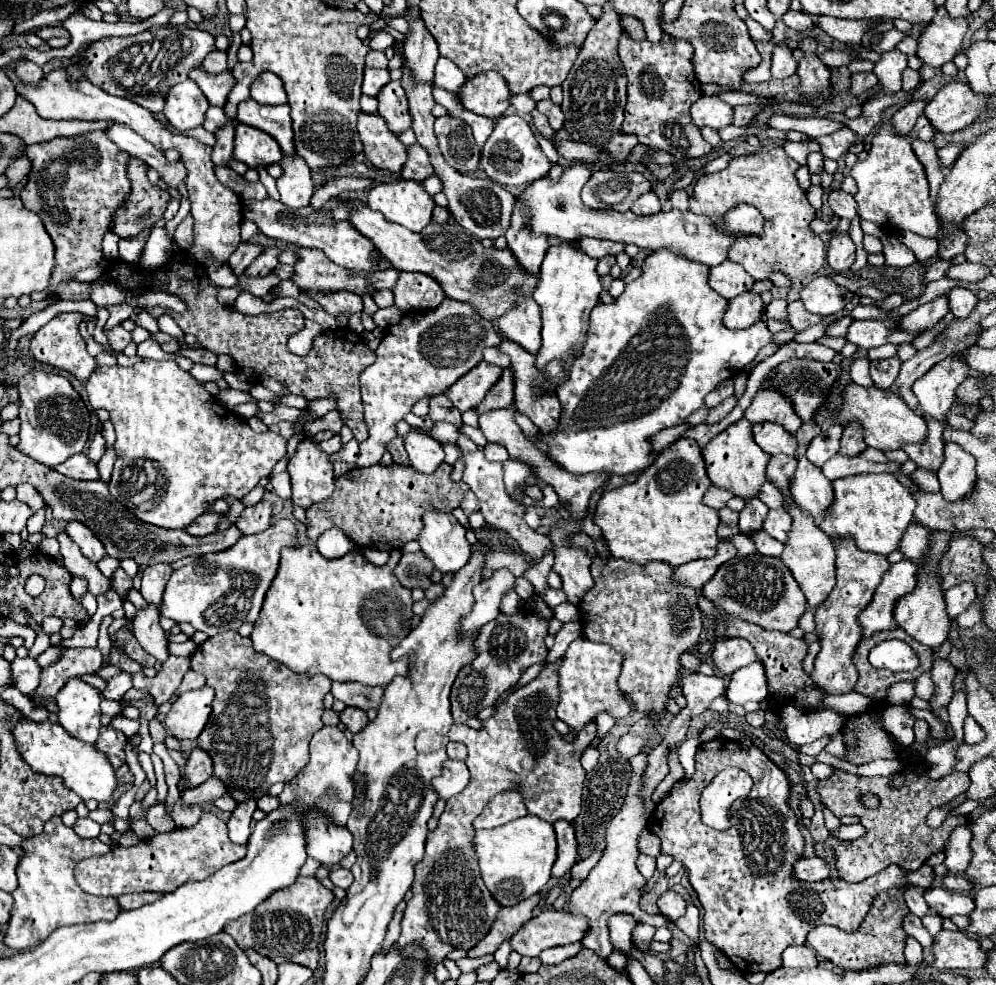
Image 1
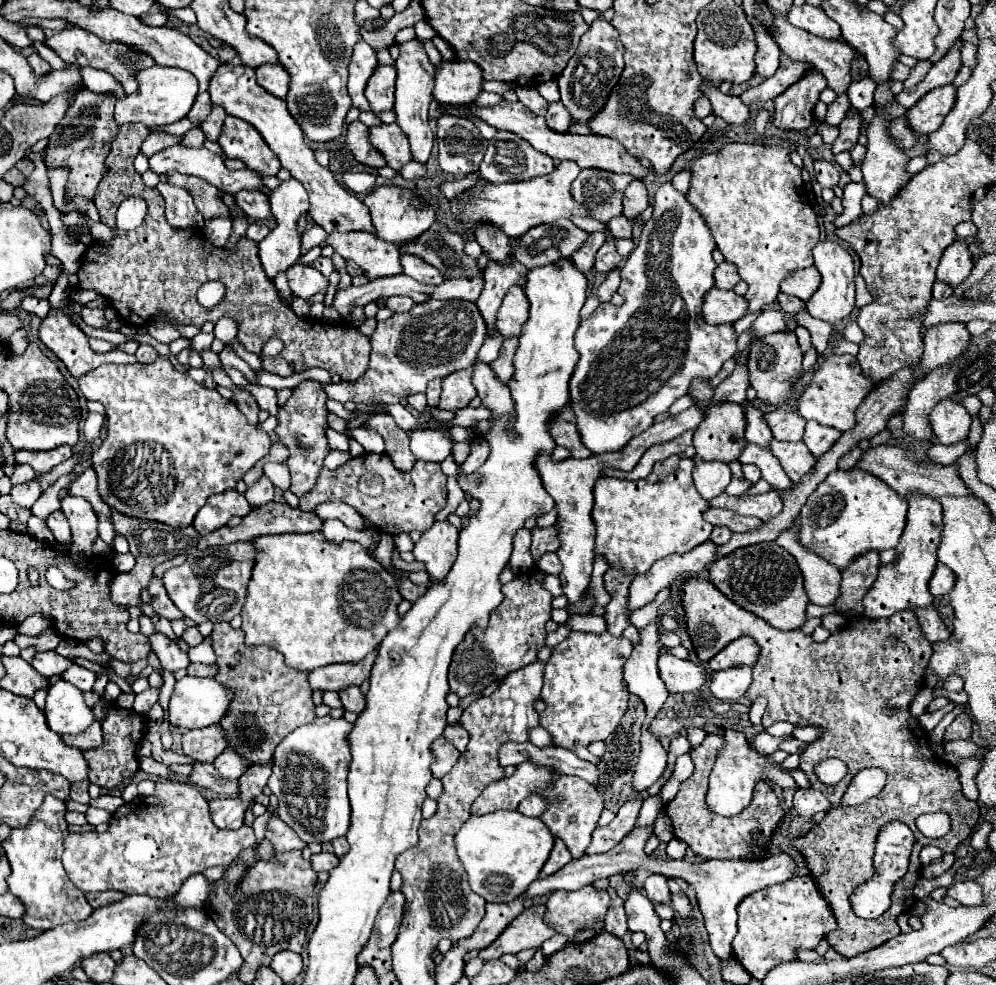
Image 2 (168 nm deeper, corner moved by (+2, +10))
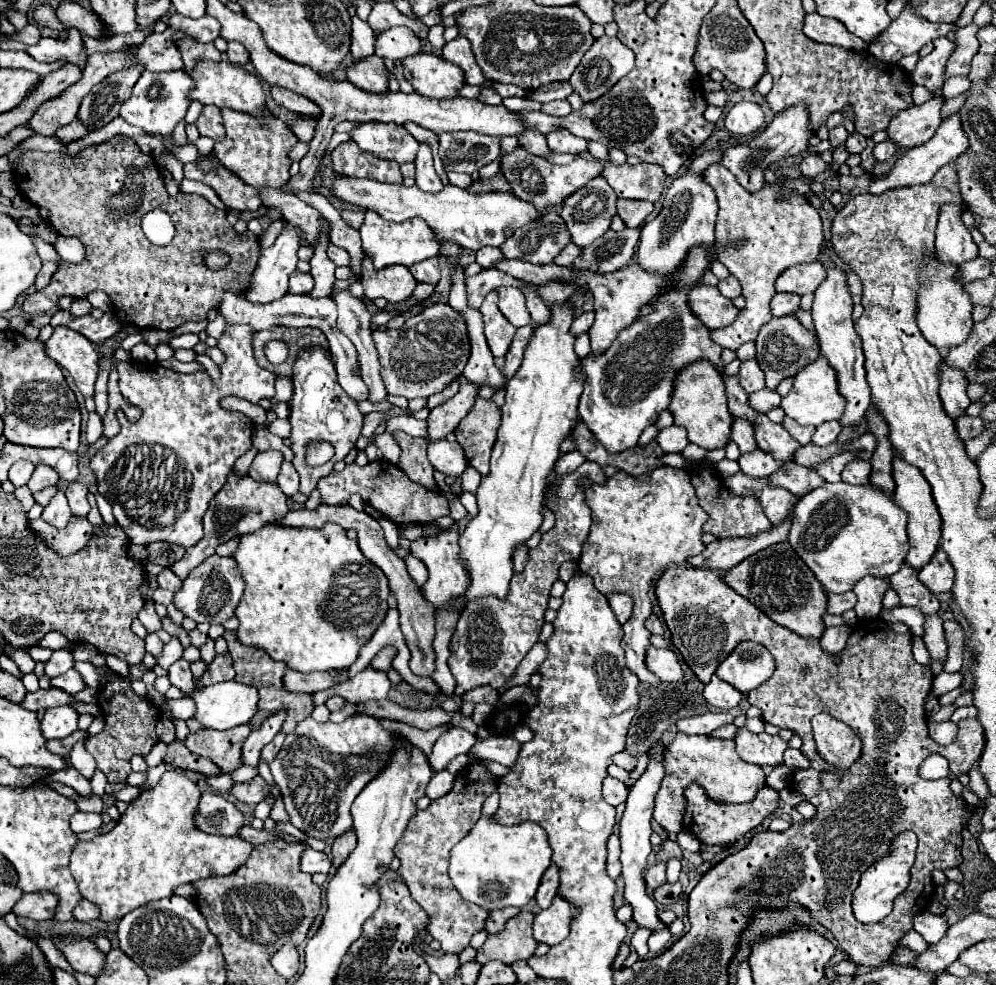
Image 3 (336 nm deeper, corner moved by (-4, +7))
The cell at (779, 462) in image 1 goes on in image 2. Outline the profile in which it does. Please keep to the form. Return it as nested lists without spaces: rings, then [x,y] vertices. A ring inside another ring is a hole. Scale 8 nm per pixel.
[[[745,402],[743,404],[745,408],[745,416],[747,416],[747,426],[745,426],[745,438],[749,442],[757,442],[759,446],[765,446],[769,448],[769,440],[773,438],[771,436],[771,430],[765,422],[765,412],[761,408],[755,408],[751,402]]]

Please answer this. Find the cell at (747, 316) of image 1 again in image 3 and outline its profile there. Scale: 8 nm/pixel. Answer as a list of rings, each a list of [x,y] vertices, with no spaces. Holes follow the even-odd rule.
[[[707,285],[695,287],[689,293],[689,307],[711,331],[731,325],[739,315],[739,309],[733,305],[731,299],[723,297],[717,287]]]

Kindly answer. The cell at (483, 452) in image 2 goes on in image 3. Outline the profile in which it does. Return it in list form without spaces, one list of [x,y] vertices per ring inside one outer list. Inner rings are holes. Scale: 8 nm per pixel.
[[[467,465],[467,471],[461,475],[463,491],[471,491],[471,493],[475,493],[475,489],[479,487],[479,481],[481,481],[481,475],[479,475],[477,471],[473,471],[471,465]]]

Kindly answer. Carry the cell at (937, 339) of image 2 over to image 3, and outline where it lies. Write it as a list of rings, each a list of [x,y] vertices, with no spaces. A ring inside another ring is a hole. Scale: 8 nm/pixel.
[[[937,257],[929,259],[921,271],[923,287],[921,287],[919,299],[917,299],[919,329],[921,329],[923,337],[937,349],[951,349],[951,347],[957,347],[959,343],[967,341],[967,337],[971,335],[971,327],[973,327],[971,299],[963,291],[963,287],[959,283],[955,283],[955,273],[957,273],[957,267],[953,267],[949,263],[941,263]]]

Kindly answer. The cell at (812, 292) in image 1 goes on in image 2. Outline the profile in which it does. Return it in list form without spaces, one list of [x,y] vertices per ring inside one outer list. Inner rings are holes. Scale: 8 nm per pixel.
[[[815,266],[811,268],[803,268],[797,272],[791,272],[783,282],[781,282],[781,292],[785,294],[793,294],[797,298],[801,298],[803,302],[809,300],[809,296],[813,296],[813,292],[817,290],[821,276],[817,272]]]

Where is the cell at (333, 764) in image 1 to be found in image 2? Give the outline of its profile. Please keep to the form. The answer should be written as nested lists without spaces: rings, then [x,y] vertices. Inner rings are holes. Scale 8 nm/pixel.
[[[315,718],[311,724],[295,728],[275,748],[273,774],[269,776],[267,786],[279,800],[279,818],[307,844],[331,842],[337,836],[345,836],[349,830],[351,808],[347,796],[347,774],[351,764],[351,728],[353,724],[345,718]]]

